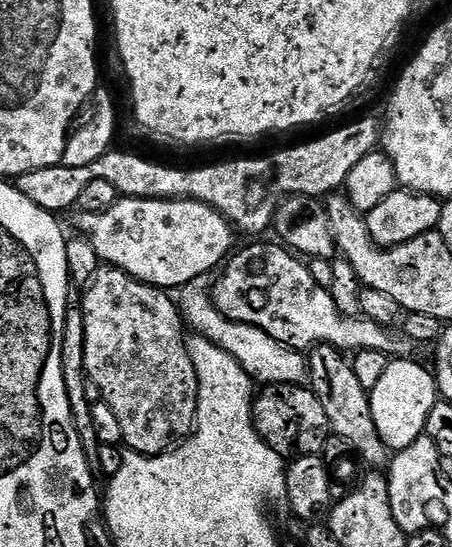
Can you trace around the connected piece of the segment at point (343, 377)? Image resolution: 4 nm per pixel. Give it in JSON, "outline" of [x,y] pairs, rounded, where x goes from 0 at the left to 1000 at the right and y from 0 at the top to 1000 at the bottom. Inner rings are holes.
{"outline":[[[743,653],[735,671],[699,669],[686,682],[686,711],[712,733],[712,748],[721,748],[726,777],[737,797],[743,795],[761,810],[772,810],[799,841],[816,846],[816,856],[850,857],[863,845],[863,826],[850,815],[845,799],[836,792],[836,777],[827,777],[827,755],[819,755],[816,709],[801,704],[788,687],[788,673],[768,654]]]}

